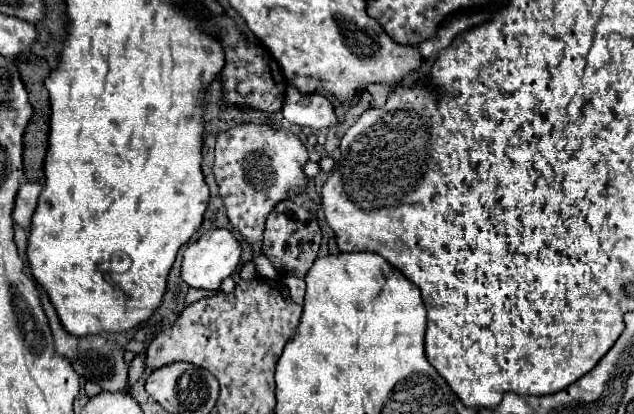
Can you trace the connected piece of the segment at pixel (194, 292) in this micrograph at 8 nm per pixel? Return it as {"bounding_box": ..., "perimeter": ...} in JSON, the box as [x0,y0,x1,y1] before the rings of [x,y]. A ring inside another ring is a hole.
{"bounding_box":[185,288,217,307],"perimeter":[[[190,288],[187,292],[186,299],[185,299],[185,307],[190,305],[190,303],[196,302],[201,298],[211,297],[217,294],[215,291],[207,291],[204,289],[193,289]]]}

